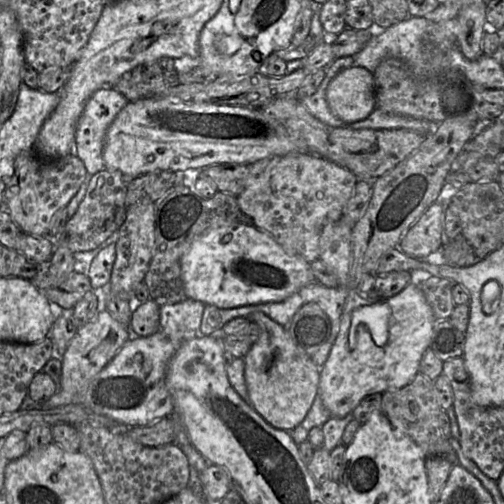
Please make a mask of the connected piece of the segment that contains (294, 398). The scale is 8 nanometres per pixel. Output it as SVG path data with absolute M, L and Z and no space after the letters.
M260 311L246 318L259 326L259 337L244 357L252 407L273 427L291 431L303 421L319 395L320 368L293 341L286 327Z

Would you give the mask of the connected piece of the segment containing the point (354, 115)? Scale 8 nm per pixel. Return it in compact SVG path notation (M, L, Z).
M357 65L342 70L328 84L326 99L332 113L344 122L367 118L376 107L373 74Z

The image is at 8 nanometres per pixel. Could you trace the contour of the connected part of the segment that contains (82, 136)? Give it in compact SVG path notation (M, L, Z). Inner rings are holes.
M114 87L100 88L88 100L77 123L74 153L83 161L89 175L105 169L103 149L107 129L128 102Z

